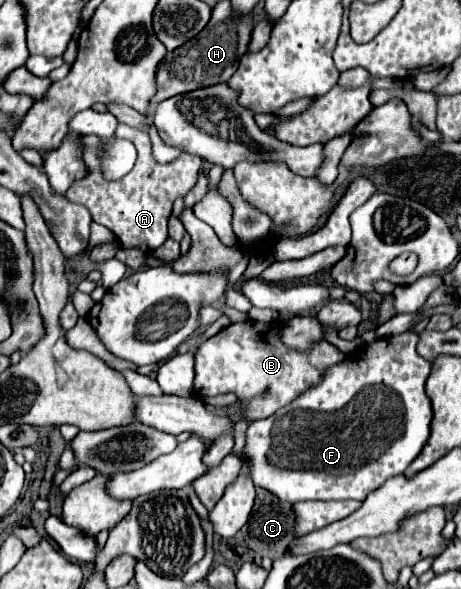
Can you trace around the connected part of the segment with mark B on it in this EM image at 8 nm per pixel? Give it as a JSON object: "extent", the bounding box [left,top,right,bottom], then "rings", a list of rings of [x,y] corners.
{"extent":[193,323,345,419],"rings":[[[233,323],[197,349],[193,395],[207,397],[231,391],[243,401],[243,415],[247,419],[265,419],[303,391],[319,385],[325,371],[343,359],[345,355],[327,341],[317,343],[309,353],[289,351],[279,339],[279,323]]]}

